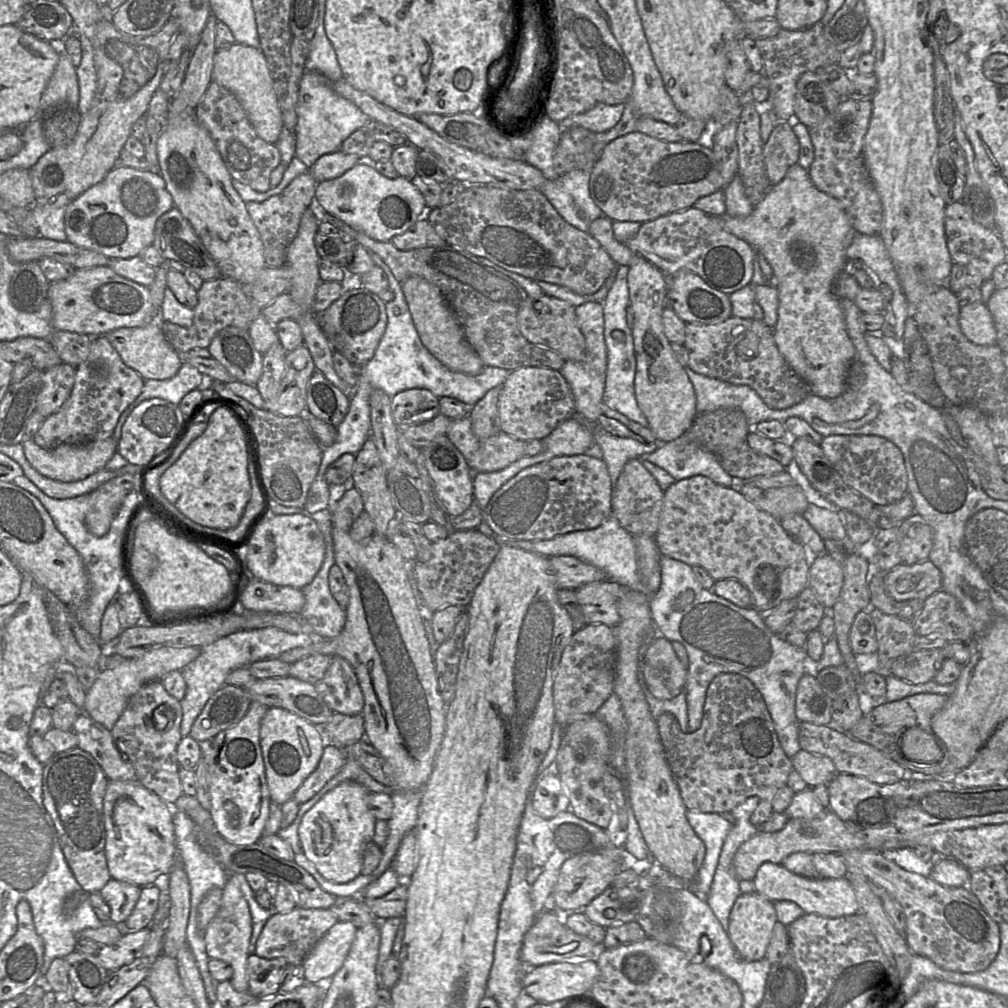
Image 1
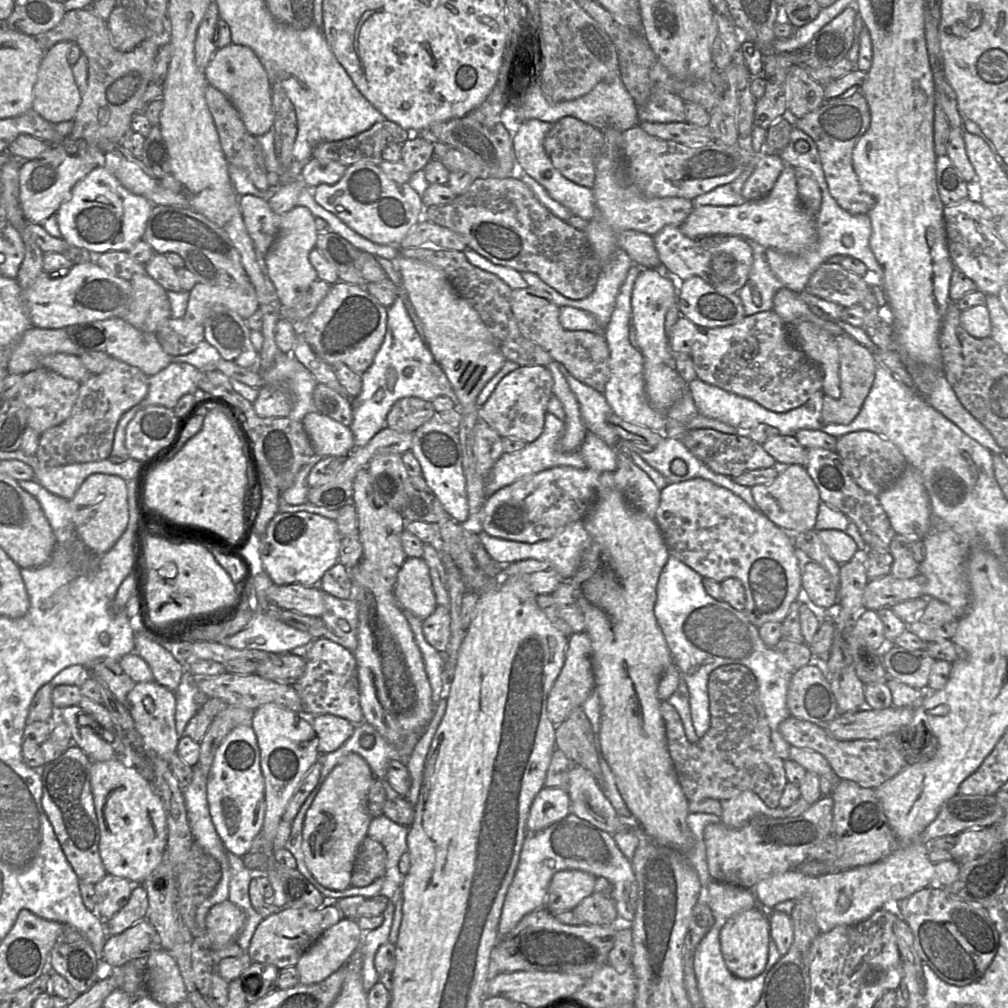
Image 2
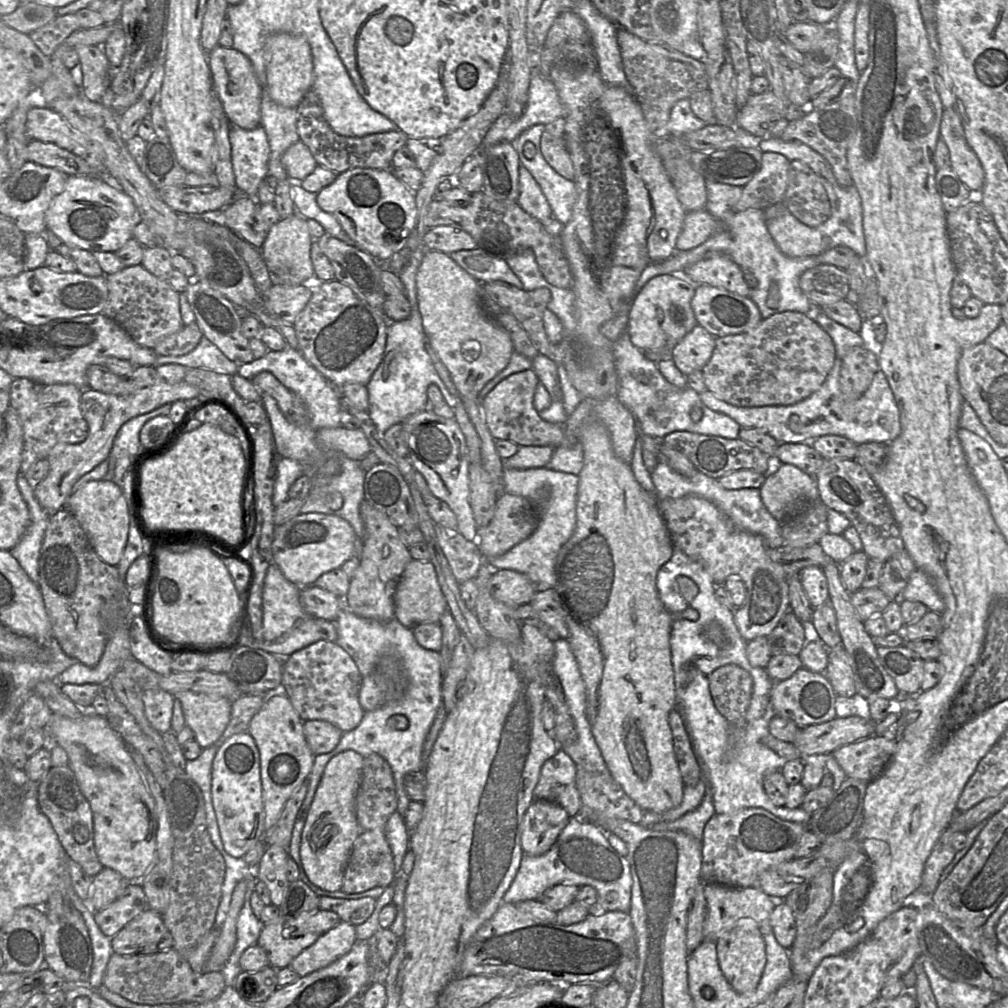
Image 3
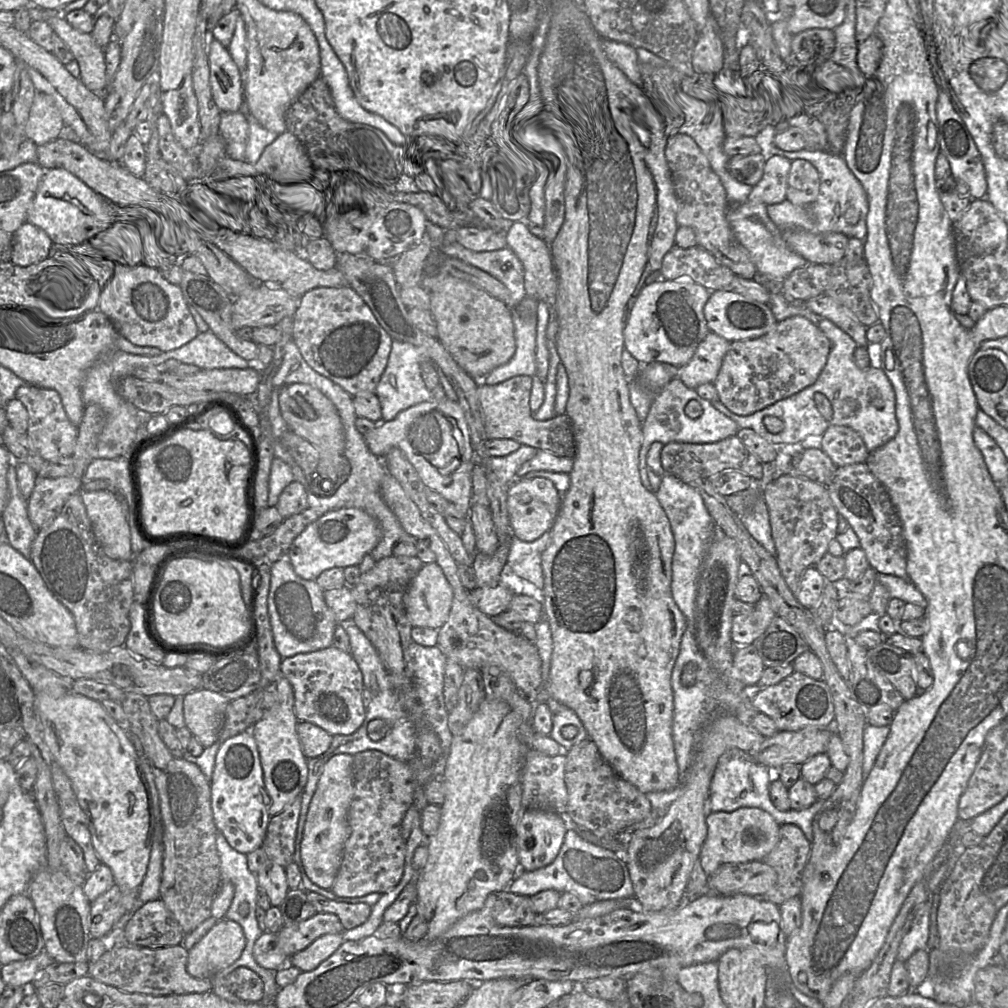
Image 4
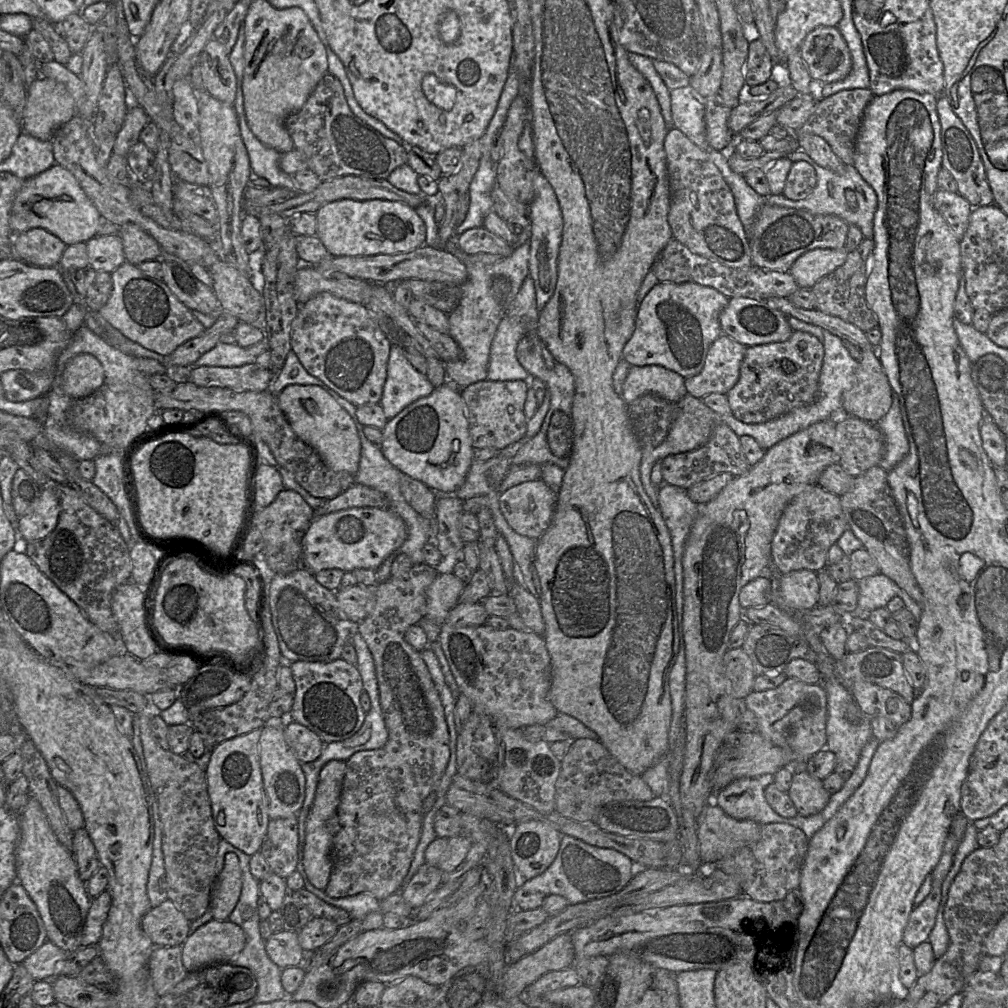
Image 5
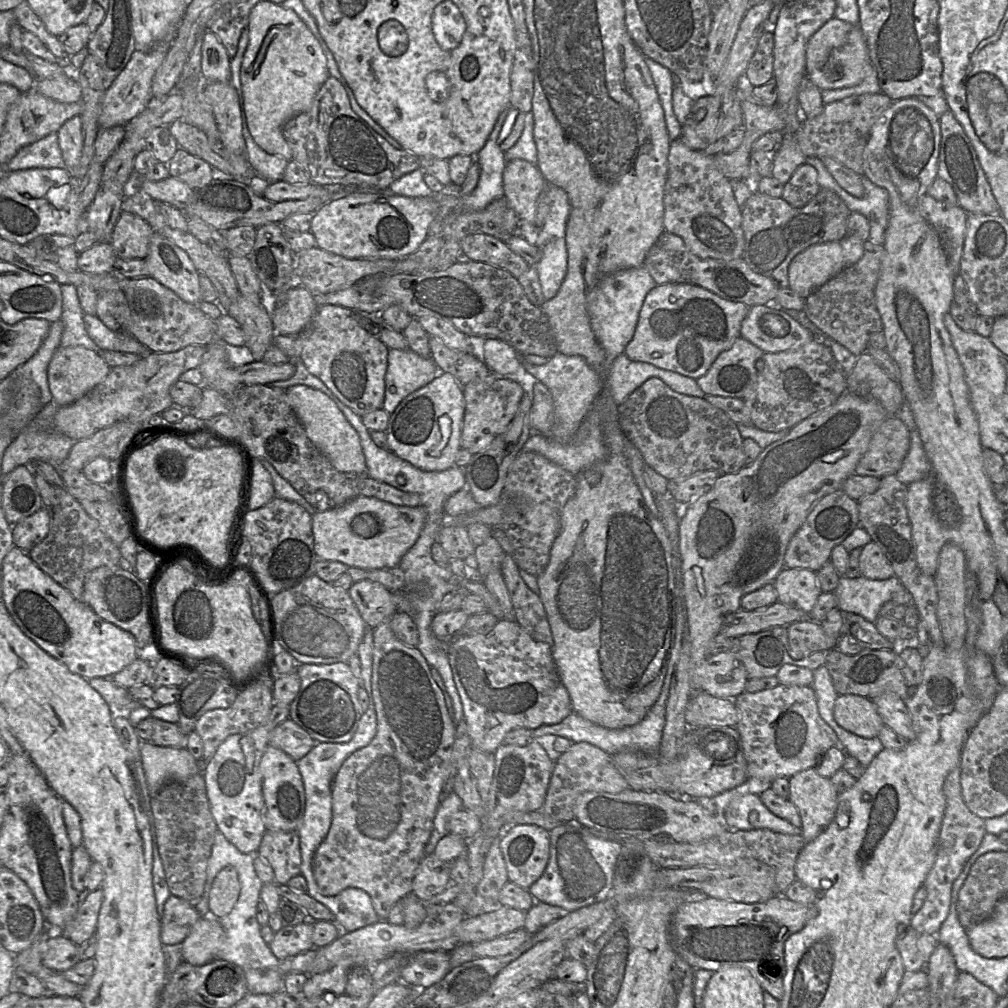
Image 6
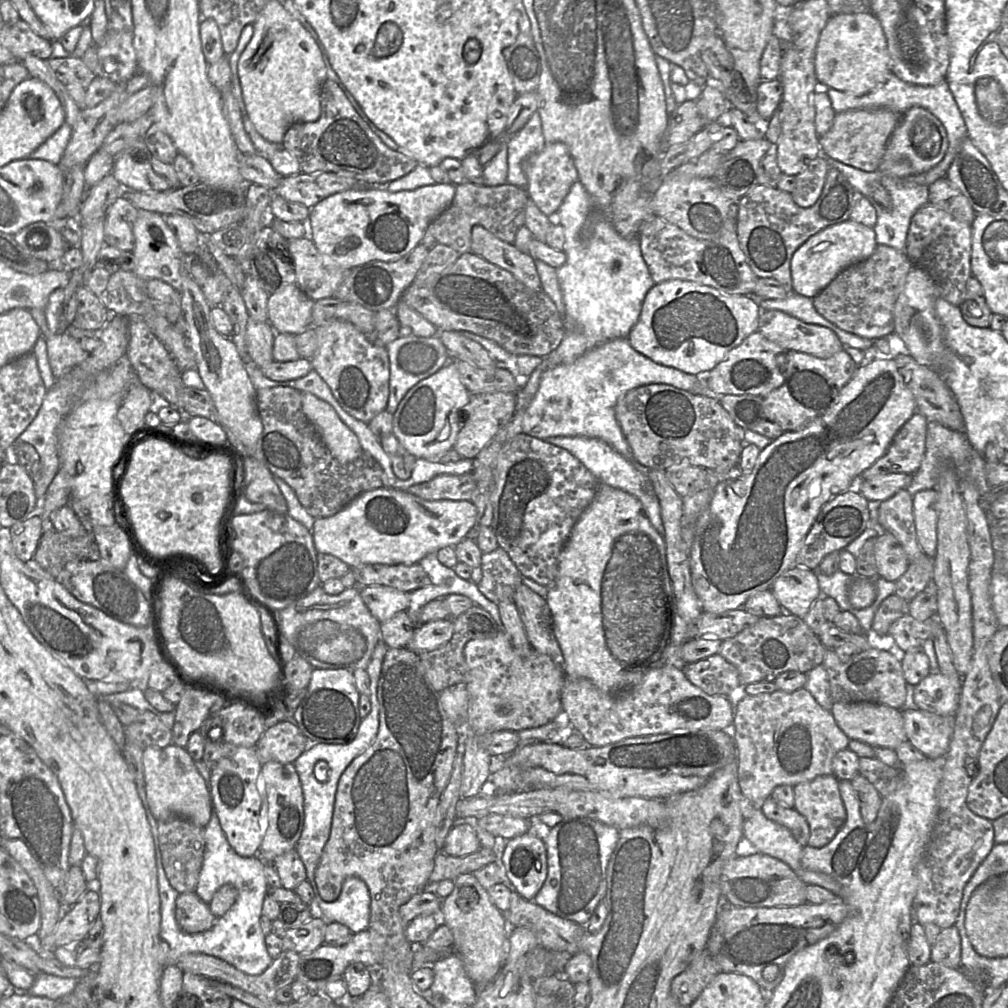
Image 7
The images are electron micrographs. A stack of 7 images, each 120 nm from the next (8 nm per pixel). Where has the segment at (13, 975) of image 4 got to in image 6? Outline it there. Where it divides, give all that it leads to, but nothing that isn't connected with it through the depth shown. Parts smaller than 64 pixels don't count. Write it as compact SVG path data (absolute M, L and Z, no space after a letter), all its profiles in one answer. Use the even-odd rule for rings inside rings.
M57 931L50 935L42 958L43 966L62 973L80 961L78 945Z

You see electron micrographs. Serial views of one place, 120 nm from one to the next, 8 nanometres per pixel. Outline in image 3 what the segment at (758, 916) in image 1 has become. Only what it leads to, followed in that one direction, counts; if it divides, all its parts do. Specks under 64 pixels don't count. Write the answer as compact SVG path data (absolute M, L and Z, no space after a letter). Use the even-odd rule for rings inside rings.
M751 918L738 920L732 929L717 938L716 950L720 969L731 987L738 993L755 990L767 962L766 945L760 925Z

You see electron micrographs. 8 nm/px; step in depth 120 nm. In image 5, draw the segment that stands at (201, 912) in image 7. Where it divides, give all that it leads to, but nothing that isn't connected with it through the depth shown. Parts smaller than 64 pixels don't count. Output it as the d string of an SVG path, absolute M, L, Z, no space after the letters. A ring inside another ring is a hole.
M169 899L143 916L141 928L154 947L182 946L190 934L190 922Z

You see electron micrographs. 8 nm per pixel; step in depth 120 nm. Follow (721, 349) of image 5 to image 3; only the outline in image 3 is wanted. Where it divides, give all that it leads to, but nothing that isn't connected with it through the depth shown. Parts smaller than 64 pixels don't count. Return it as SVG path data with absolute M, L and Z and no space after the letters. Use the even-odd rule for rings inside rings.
M698 324L673 348L672 360L685 376L701 371L713 354L715 340L712 334Z

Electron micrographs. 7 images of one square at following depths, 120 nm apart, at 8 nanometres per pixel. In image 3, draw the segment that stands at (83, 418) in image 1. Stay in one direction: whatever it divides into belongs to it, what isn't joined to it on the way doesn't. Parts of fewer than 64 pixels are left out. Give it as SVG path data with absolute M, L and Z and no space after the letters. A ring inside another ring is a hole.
M154 366L136 367L129 379L135 383L135 391L128 396L106 394L92 388L81 390L80 409L88 425L87 437L76 444L59 443L53 447L46 457L50 465L48 474L40 482L33 483L36 499L50 515L66 506L74 484L84 474L108 458L114 439L125 422L164 404L172 404L178 400L191 403L202 398L199 388L188 384L186 381L170 384L159 376Z

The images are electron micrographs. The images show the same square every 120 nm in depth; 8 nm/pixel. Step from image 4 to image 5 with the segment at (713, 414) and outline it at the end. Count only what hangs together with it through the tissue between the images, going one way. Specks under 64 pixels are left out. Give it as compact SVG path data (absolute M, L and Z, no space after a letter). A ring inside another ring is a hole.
M687 393L675 403L675 419L673 420L665 440L656 448L643 447L640 461L640 478L642 486L653 505L659 509L658 489L651 481L651 471L657 461L662 461L668 455L697 449L706 444L722 417L702 402L701 399Z

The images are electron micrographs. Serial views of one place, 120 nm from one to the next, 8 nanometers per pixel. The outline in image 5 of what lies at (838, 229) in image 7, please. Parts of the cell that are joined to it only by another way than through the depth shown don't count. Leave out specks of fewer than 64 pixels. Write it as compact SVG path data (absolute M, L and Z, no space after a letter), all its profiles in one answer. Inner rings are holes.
M817 248L801 255L791 266L789 272L799 288L811 289L825 275L843 265L849 251Z

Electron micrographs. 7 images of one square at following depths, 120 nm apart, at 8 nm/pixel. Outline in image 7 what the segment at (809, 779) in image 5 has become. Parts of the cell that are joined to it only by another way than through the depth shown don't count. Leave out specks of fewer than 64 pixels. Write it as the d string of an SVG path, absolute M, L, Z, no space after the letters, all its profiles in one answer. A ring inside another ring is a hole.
M821 775L793 786L793 794L793 808L806 819L809 826L807 846L814 848L825 846L834 838L846 819L846 810L839 791L839 781L833 775Z

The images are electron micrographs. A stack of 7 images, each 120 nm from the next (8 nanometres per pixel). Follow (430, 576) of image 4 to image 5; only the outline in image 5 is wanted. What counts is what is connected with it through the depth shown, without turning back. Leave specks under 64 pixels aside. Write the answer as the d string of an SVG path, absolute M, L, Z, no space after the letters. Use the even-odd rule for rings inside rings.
M453 572L438 574L426 592L427 607L425 616L441 626L458 603L466 584Z

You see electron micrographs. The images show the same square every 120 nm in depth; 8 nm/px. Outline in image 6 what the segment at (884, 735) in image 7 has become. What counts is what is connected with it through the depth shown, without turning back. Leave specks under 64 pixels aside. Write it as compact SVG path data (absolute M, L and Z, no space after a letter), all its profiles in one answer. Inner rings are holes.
M854 694L837 697L834 718L842 728L865 738L878 737L885 725L874 701Z

